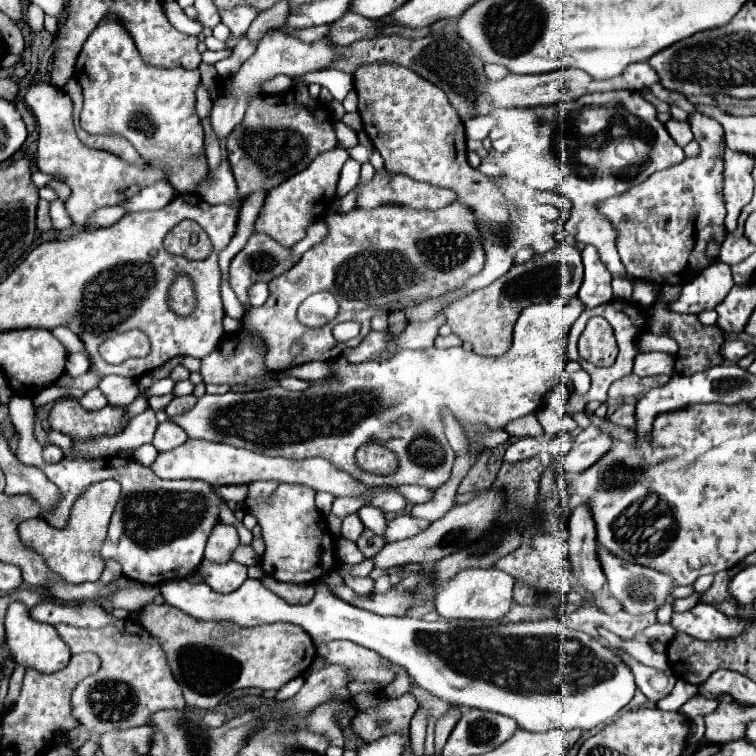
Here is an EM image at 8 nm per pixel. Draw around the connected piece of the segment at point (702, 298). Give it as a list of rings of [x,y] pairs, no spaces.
[[[716,263],[704,269],[692,283],[682,287],[680,299],[674,299],[668,307],[676,313],[700,313],[704,309],[716,309],[734,287],[732,269],[726,263]]]

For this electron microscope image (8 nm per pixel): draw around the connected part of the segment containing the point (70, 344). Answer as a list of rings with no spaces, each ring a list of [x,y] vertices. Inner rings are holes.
[[[64,325],[54,327],[52,333],[54,333],[62,343],[66,343],[66,347],[70,349],[70,353],[78,353],[80,349],[84,349],[84,345],[82,345],[82,341],[78,339],[78,335],[76,335],[74,331],[70,331],[68,327],[64,327]]]

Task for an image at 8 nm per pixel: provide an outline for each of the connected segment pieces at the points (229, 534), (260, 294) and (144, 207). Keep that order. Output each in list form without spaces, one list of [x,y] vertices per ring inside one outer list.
[[[218,521],[218,523],[214,525],[210,537],[208,537],[204,557],[206,557],[206,559],[212,559],[212,561],[216,561],[216,563],[224,563],[224,561],[230,559],[232,551],[236,549],[236,545],[238,545],[236,527]]]
[[[254,283],[252,291],[250,291],[250,305],[252,307],[258,307],[266,299],[268,299],[268,287],[266,287],[266,283]]]
[[[158,181],[150,187],[144,187],[140,193],[136,193],[136,197],[125,199],[120,206],[126,209],[128,213],[134,211],[154,211],[154,209],[162,209],[164,205],[168,205],[174,199],[176,191],[168,181]]]

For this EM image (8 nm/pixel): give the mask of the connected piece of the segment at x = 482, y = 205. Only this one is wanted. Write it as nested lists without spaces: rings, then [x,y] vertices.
[[[396,63],[360,65],[354,73],[354,89],[358,93],[358,113],[362,117],[364,131],[384,157],[384,167],[388,173],[404,173],[416,181],[452,189],[460,195],[460,203],[466,205],[476,217],[476,227],[482,237],[488,267],[484,265],[484,269],[470,277],[460,289],[446,291],[440,297],[408,307],[404,311],[406,319],[432,319],[440,315],[450,303],[490,285],[492,281],[486,279],[486,273],[494,273],[494,279],[498,279],[512,267],[512,259],[518,249],[512,209],[500,187],[468,163],[464,125],[442,89]]]

